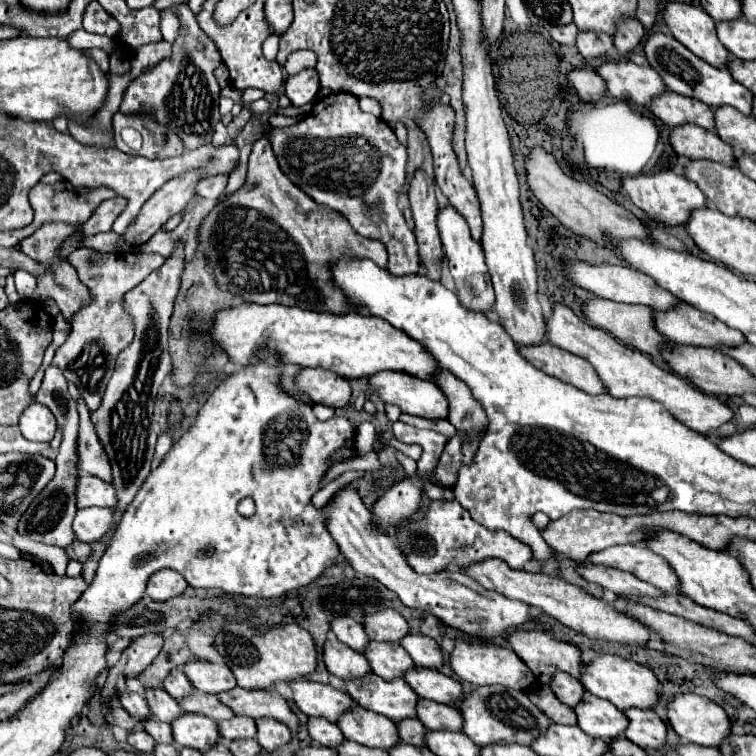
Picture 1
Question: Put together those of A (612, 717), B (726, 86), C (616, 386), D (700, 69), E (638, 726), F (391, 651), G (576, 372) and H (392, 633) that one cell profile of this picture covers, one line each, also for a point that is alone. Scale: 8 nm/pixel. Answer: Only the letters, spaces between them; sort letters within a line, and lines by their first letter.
A
B D
C
E
F
G
H

